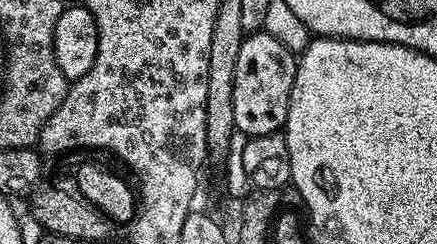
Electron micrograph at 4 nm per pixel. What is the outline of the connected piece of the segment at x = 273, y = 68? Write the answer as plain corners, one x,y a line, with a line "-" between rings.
265,31
253,32
246,35
245,41
239,46
239,59
235,61
235,90
231,90
231,106
235,106
235,129
238,133
242,132
242,137
262,136
263,134
271,134
272,132
281,132
287,122
287,114
291,106
291,90
295,82
295,74
297,73
298,57
287,50
287,46
283,46
283,42
279,42
279,38
271,38
271,34

